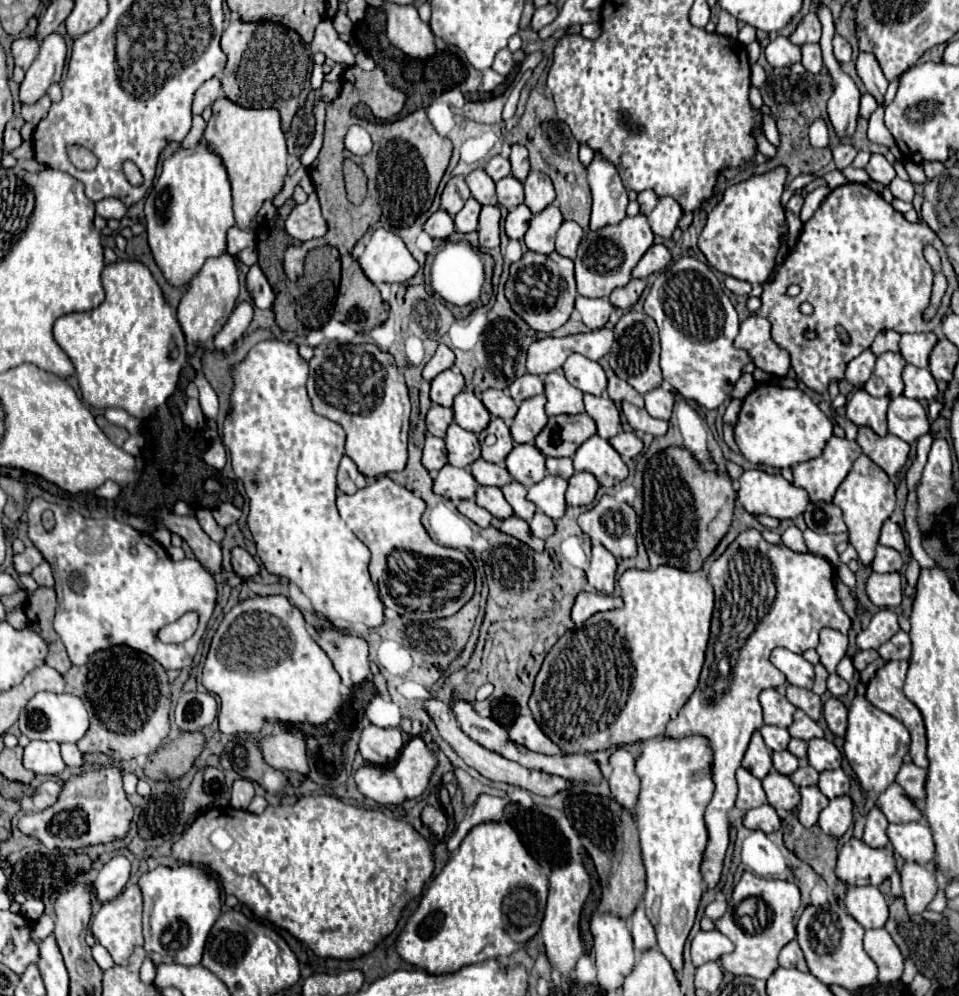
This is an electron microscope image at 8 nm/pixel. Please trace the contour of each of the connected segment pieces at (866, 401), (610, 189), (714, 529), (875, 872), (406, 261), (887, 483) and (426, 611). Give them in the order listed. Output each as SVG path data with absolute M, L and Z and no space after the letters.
M855 390L847 400L847 418L857 426L871 426L879 436L887 434L887 406L891 396L875 398L867 390Z
M595 152L587 166L587 180L593 194L591 230L599 230L607 224L619 224L625 218L629 198L617 168L601 152Z
M669 446L651 456L643 472L643 514L641 514L641 534L651 560L651 568L669 564L683 568L687 572L699 570L705 558L715 550L719 540L727 534L733 520L733 502L735 502L735 490L731 486L729 474L705 470L691 456L689 450L681 446Z
M851 838L839 850L837 876L847 886L879 886L895 870L891 848L871 848L863 840Z
M377 228L373 232L359 264L373 284L405 282L419 270L417 260L405 248L401 236L385 228Z
M861 454L855 460L847 478L837 488L833 502L843 510L849 544L857 550L859 562L863 566L871 568L871 560L875 556L875 548L879 542L881 524L891 516L891 512L895 508L895 486L893 486L893 482L873 460L869 460L865 454Z
M379 476L355 494L339 492L337 508L345 524L371 550L371 580L377 584L381 602L387 608L411 620L435 620L453 616L471 600L475 590L471 562L463 552L443 548L429 538L421 524L425 502L413 492L387 476Z

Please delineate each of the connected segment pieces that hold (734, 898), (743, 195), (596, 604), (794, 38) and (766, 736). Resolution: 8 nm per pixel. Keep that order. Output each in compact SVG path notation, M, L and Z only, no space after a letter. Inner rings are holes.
M743 872L741 880L733 888L733 894L727 902L725 914L715 920L715 930L725 934L735 944L735 952L721 956L721 966L737 976L747 974L753 978L767 980L767 976L771 976L771 972L775 972L775 968L779 966L777 964L779 950L795 938L795 912L797 912L797 908L799 908L799 888L795 884L785 882L785 880L767 880L767 878L755 876L753 872ZM751 896L761 900L761 908L757 910L757 916L751 918L753 928L745 928L735 918L735 908L745 898L751 898Z
M777 166L765 174L753 174L725 190L721 202L707 214L707 222L697 240L711 268L751 284L763 284L769 278L783 244L783 232L787 230L785 210L781 206L785 180L787 168Z
M581 592L575 598L573 610L571 610L571 620L575 622L575 626L583 626L583 622L587 618L591 618L597 612L603 610L613 610L613 608L621 608L623 600L619 596L605 596L605 594L597 594L597 592Z
M811 12L811 14L807 14L801 22L799 22L799 26L797 26L797 30L791 34L791 42L793 44L797 44L797 46L803 46L803 44L813 44L813 42L819 42L819 38L821 38L821 22L819 22L819 18L817 18L817 14L815 12Z
M763 726L761 734L763 734L763 740L769 750L787 750L787 744L791 740L789 732L785 728L777 728L777 726Z

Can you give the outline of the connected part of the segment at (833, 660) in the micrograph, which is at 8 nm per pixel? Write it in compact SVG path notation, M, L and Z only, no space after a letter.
M823 628L817 654L821 656L821 664L827 668L829 674L835 672L835 666L845 656L845 652L847 652L847 636L833 628Z

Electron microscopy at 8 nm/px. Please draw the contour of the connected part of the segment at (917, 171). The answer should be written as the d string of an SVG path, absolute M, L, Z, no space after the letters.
M907 162L907 164L905 164L905 168L907 168L909 178L911 178L911 182L913 182L913 184L925 184L925 182L927 182L927 176L925 176L923 168L915 166L913 162Z

